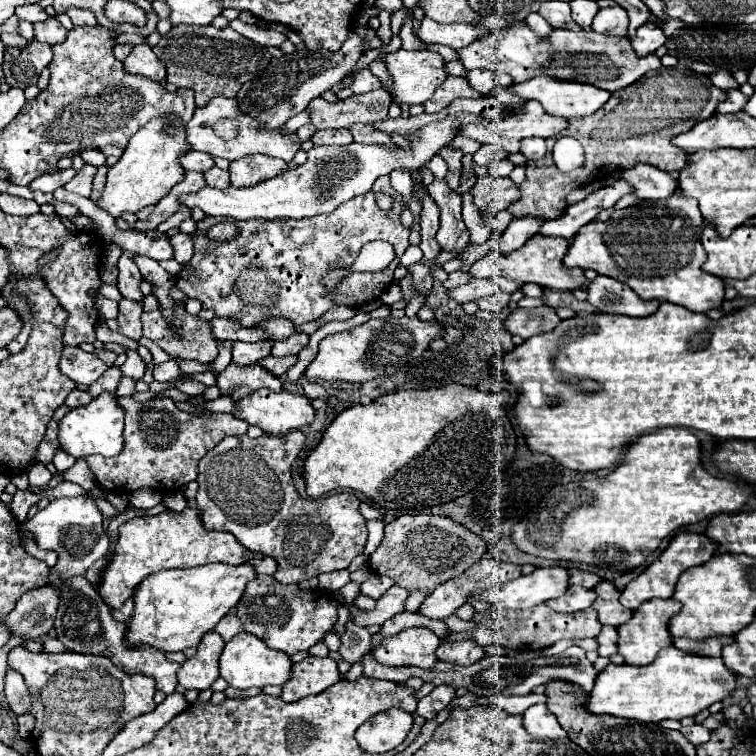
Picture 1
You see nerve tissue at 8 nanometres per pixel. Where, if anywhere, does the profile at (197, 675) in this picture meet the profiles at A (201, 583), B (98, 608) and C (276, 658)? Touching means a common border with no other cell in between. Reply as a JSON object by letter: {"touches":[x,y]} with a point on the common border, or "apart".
{"A":{"touches":[203,636]},"B":{"touches":[177,675]},"C":{"touches":[218,660]}}

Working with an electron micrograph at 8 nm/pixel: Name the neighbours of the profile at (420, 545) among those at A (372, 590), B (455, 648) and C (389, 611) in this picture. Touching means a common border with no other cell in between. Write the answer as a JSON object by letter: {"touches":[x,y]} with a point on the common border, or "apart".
{"A":{"touches":[385,574]},"B":"apart","C":{"touches":[403,587]}}

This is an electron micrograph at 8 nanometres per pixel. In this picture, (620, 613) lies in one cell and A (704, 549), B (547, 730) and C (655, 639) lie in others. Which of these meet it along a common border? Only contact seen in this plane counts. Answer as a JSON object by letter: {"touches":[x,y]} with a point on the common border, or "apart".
{"A":{"touches":[623,605]},"B":"apart","C":{"touches":[627,621]}}

